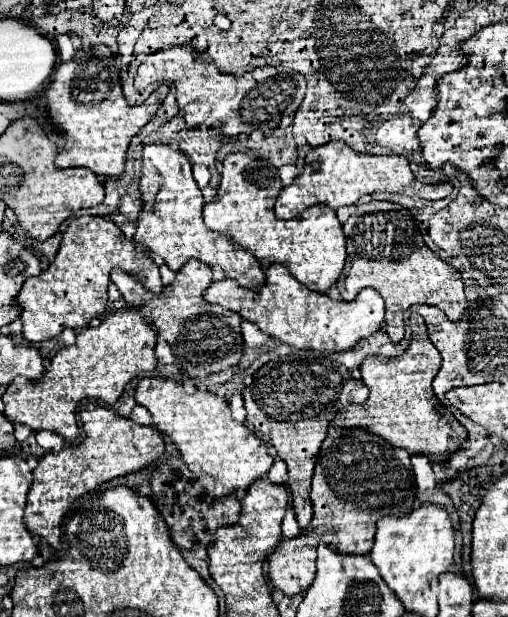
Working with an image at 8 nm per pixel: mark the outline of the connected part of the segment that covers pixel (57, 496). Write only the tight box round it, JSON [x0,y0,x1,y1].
[25,403,163,551]

